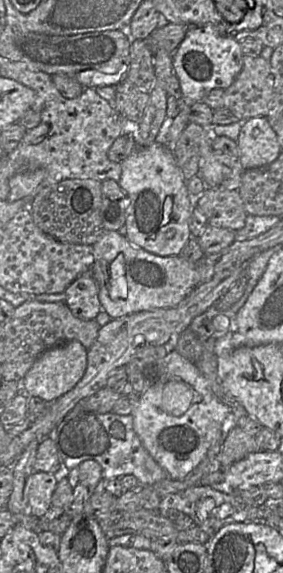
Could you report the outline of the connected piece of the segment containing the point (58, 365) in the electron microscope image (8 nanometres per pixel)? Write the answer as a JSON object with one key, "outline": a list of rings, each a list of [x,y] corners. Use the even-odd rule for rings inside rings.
{"outline":[[[73,340],[43,352],[21,381],[21,392],[35,396],[47,403],[71,391],[82,379],[87,367],[88,350],[78,341]]]}

